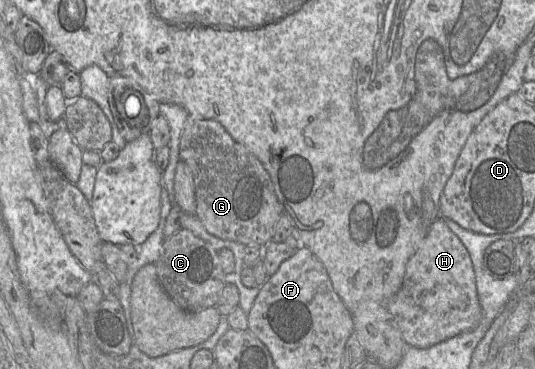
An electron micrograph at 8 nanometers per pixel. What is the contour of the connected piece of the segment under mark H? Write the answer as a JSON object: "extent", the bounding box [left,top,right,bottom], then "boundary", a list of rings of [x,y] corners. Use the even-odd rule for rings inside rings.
{"extent":[386,217,481,348],"boundary":[[[441,217],[437,219],[429,228],[429,231],[424,238],[419,250],[408,260],[406,265],[406,272],[404,279],[399,291],[394,295],[394,297],[386,303],[388,311],[391,313],[393,319],[395,320],[398,328],[401,331],[403,339],[407,346],[413,346],[417,348],[429,348],[435,344],[443,342],[449,338],[459,335],[463,332],[469,331],[476,327],[481,317],[481,308],[478,300],[475,273],[472,265],[470,255],[461,242],[461,240],[449,229],[444,219]]]}

